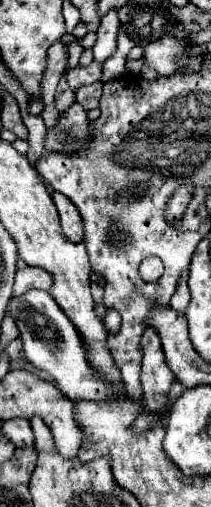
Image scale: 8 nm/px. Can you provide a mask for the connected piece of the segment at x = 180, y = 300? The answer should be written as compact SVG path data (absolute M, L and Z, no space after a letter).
M182 277L178 281L178 287L176 287L174 295L172 295L170 307L174 307L176 311L182 311L184 313L186 307L188 307L188 303L190 303L190 293L188 293L188 285L186 285L186 277Z

